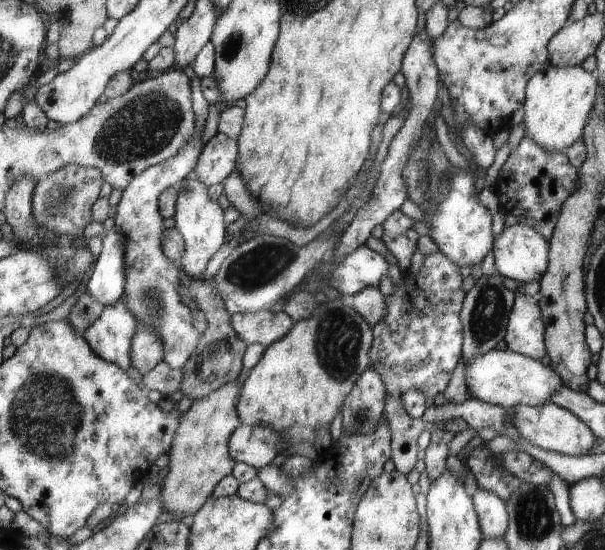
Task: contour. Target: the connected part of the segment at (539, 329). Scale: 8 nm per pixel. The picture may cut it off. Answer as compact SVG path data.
M517 293L505 338L507 348L541 360L547 355L545 337L546 323L538 296Z

